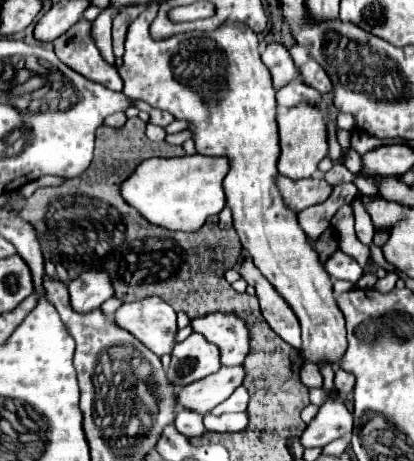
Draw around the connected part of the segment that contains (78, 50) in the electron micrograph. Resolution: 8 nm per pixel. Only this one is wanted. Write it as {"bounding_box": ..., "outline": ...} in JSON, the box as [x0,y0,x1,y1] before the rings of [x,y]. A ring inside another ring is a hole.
{"bounding_box":[54,20,122,92],"outline":[[[78,20],[66,34],[54,40],[54,52],[58,60],[62,60],[68,68],[82,74],[84,78],[104,84],[110,90],[120,92],[122,80],[118,76],[116,66],[104,62],[94,38],[92,38],[92,22]]]}

